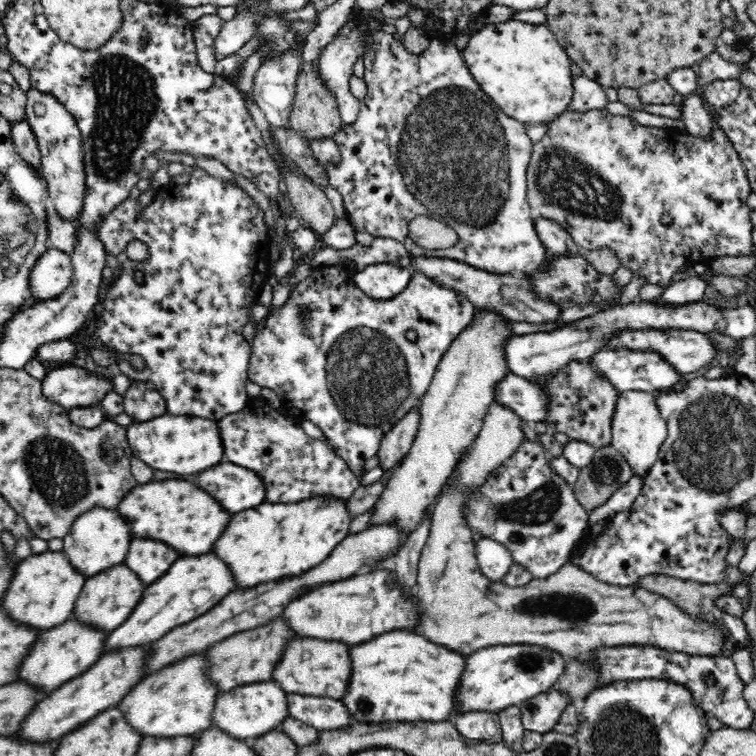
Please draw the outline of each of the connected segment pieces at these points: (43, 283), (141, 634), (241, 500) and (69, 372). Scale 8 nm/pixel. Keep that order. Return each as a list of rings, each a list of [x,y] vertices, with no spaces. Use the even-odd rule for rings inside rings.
[[[49,247],[31,268],[29,285],[32,301],[54,301],[70,286],[74,276],[71,256]]]
[[[186,556],[180,558],[172,564],[172,568],[150,584],[144,590],[144,596],[140,604],[134,608],[129,618],[119,628],[110,632],[105,638],[104,654],[112,650],[122,650],[122,648],[136,648],[136,646],[150,645],[154,641],[168,635],[170,630],[178,626],[190,623],[202,616],[216,606],[230,590],[234,590],[234,578],[226,564],[214,556]]]
[[[230,462],[200,472],[196,484],[204,492],[210,492],[210,496],[232,514],[256,508],[264,502],[264,485],[260,477],[252,470]]]
[[[80,363],[72,364],[69,367],[50,366],[46,376],[41,380],[41,385],[46,399],[69,410],[76,407],[99,406],[107,393],[114,392],[112,378],[92,375]]]

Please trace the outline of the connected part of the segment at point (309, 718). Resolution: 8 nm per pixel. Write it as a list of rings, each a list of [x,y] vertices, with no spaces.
[[[289,693],[287,705],[288,716],[312,726],[318,732],[340,730],[356,724],[340,699]]]

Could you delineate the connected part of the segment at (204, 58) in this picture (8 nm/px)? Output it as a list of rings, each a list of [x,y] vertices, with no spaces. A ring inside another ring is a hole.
[[[209,14],[203,15],[193,23],[198,66],[207,73],[214,73],[214,64],[216,64],[214,42],[222,30],[222,19],[217,14]]]

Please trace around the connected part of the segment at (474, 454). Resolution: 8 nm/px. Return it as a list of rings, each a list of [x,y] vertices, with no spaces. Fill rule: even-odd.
[[[493,401],[488,407],[479,435],[468,449],[467,456],[457,466],[449,489],[439,495],[437,503],[432,506],[430,532],[425,547],[421,550],[417,572],[416,597],[422,613],[418,633],[426,637],[426,640],[462,656],[500,644],[541,646],[558,652],[567,659],[581,658],[600,647],[622,645],[652,645],[667,651],[683,652],[690,657],[728,654],[733,645],[720,621],[709,624],[696,618],[693,620],[692,616],[683,612],[669,598],[649,592],[637,584],[619,587],[603,583],[574,563],[563,564],[552,576],[533,578],[521,587],[511,587],[502,581],[491,581],[482,574],[477,563],[474,534],[464,519],[464,500],[468,498],[466,490],[478,490],[482,484],[486,484],[488,476],[492,476],[496,468],[518,450],[518,446],[526,440],[522,421],[522,417],[514,411]]]

